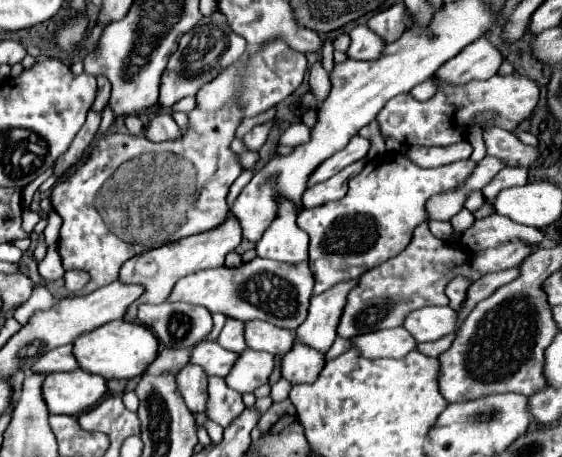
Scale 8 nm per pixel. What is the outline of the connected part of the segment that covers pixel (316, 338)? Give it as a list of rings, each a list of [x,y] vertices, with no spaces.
[[[356,280],[342,282],[326,294],[312,296],[308,318],[296,328],[296,340],[326,354],[336,338],[336,326],[346,304],[346,296],[354,284]]]

